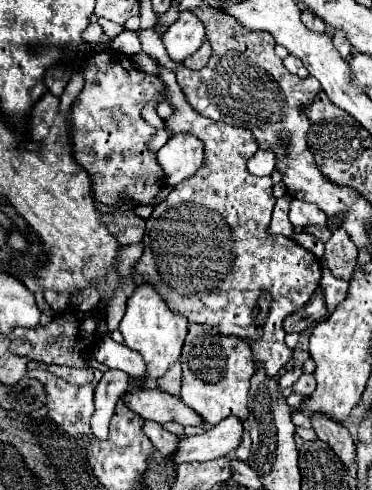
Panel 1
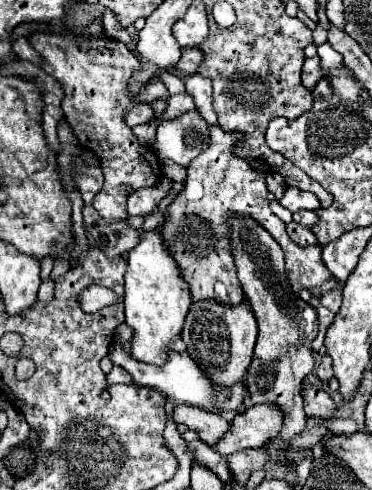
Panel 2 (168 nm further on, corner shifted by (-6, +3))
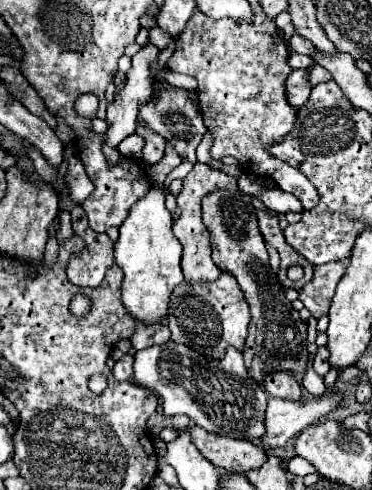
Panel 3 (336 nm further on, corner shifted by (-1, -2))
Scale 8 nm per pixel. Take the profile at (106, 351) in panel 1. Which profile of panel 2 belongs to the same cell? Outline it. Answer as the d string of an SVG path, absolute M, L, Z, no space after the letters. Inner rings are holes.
M114 344L110 348L110 360L118 366L122 366L124 370L128 370L134 378L134 384L138 386L148 386L148 388L154 388L158 392L162 392L166 398L172 398L176 400L178 404L190 404L190 406L198 406L198 408L204 408L204 410L210 410L210 412L236 412L240 410L240 406L244 404L244 400L248 398L248 390L242 382L236 382L236 386L232 386L230 390L220 390L214 386L214 382L200 370L200 366L190 358L188 352L174 352L170 350L166 362L162 366L156 366L156 364L146 364L146 362L140 362L132 356L128 356L120 344Z

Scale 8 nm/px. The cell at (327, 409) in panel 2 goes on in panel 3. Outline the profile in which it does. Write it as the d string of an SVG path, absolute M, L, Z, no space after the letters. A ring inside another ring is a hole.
M277 371L265 377L265 389L271 397L281 397L289 401L301 401L303 387L295 381L295 377L287 371Z

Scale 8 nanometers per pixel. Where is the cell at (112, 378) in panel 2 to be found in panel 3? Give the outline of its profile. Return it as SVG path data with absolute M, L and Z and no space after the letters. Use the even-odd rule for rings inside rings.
M127 353L121 361L115 363L111 375L117 379L117 381L131 381L133 379L133 357Z

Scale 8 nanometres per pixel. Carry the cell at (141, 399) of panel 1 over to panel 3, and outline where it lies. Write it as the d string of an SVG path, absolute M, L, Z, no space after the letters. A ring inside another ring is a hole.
M189 427L189 435L193 439L193 445L201 451L203 457L207 457L213 465L223 467L231 473L245 473L249 469L261 467L265 463L265 451L249 441L243 439L231 439L225 435L209 433L203 427Z

